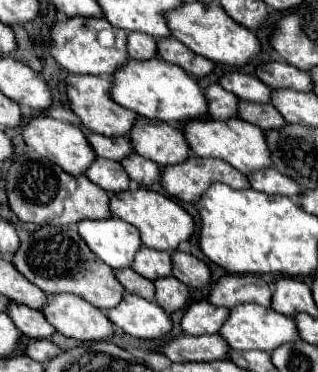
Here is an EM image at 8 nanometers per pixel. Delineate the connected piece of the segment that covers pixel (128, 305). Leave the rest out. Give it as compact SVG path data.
M128 292L116 308L106 310L106 316L114 322L114 326L140 340L156 340L172 332L170 316L160 310L156 302L148 302Z

